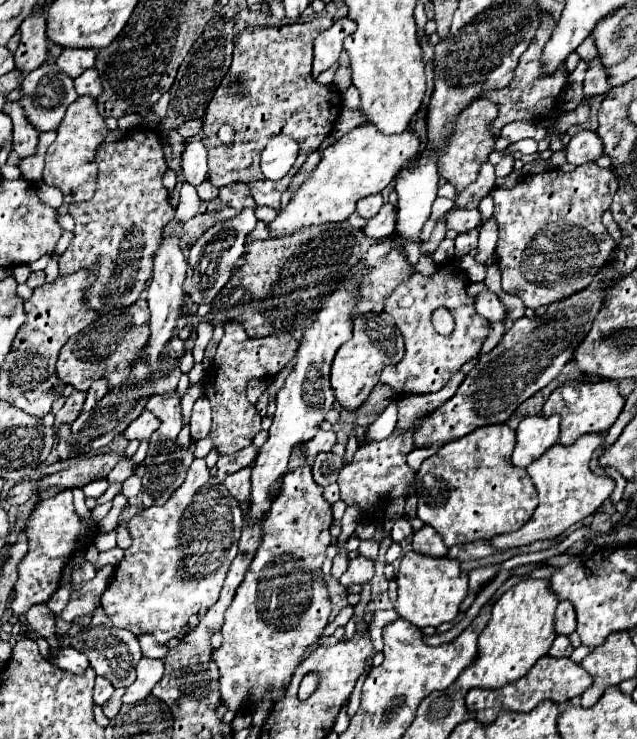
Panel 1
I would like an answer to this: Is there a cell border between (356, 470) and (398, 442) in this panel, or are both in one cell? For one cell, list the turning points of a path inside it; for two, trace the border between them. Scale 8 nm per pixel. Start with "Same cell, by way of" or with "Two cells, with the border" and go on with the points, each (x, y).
Same cell, by way of (375, 469), (385, 467), (381, 457)

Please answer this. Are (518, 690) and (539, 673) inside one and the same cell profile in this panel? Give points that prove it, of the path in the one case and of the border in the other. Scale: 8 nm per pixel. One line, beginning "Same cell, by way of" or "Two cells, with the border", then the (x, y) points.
Same cell, by way of (531, 682)

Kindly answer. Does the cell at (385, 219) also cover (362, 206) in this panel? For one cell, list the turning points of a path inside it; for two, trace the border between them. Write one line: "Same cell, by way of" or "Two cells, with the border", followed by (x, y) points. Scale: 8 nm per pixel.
Two cells, with the border (366, 220), (372, 219), (381, 210), (381, 207), (384, 204)

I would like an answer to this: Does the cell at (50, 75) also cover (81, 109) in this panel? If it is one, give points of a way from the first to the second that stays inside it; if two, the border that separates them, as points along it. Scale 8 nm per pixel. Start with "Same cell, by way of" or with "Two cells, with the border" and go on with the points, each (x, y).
Two cells, with the border (56, 130), (57, 127), (59, 127), (59, 125), (62, 123), (67, 107), (70, 107), (78, 99), (78, 96)

